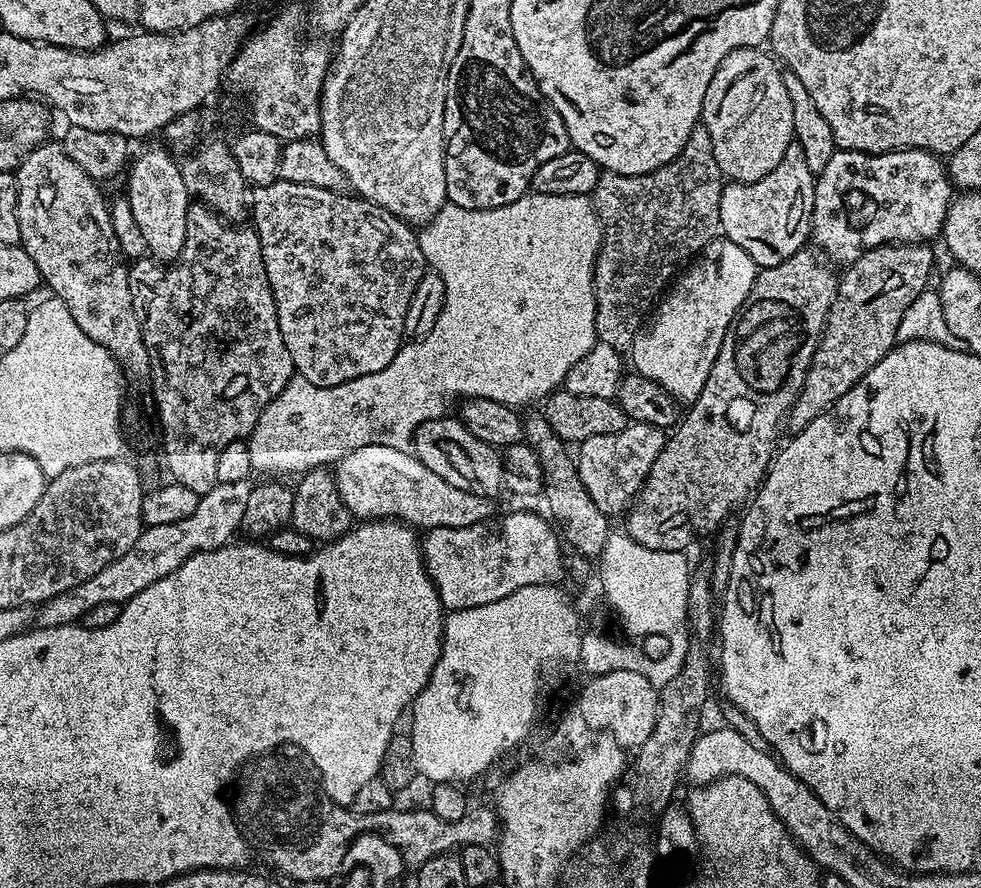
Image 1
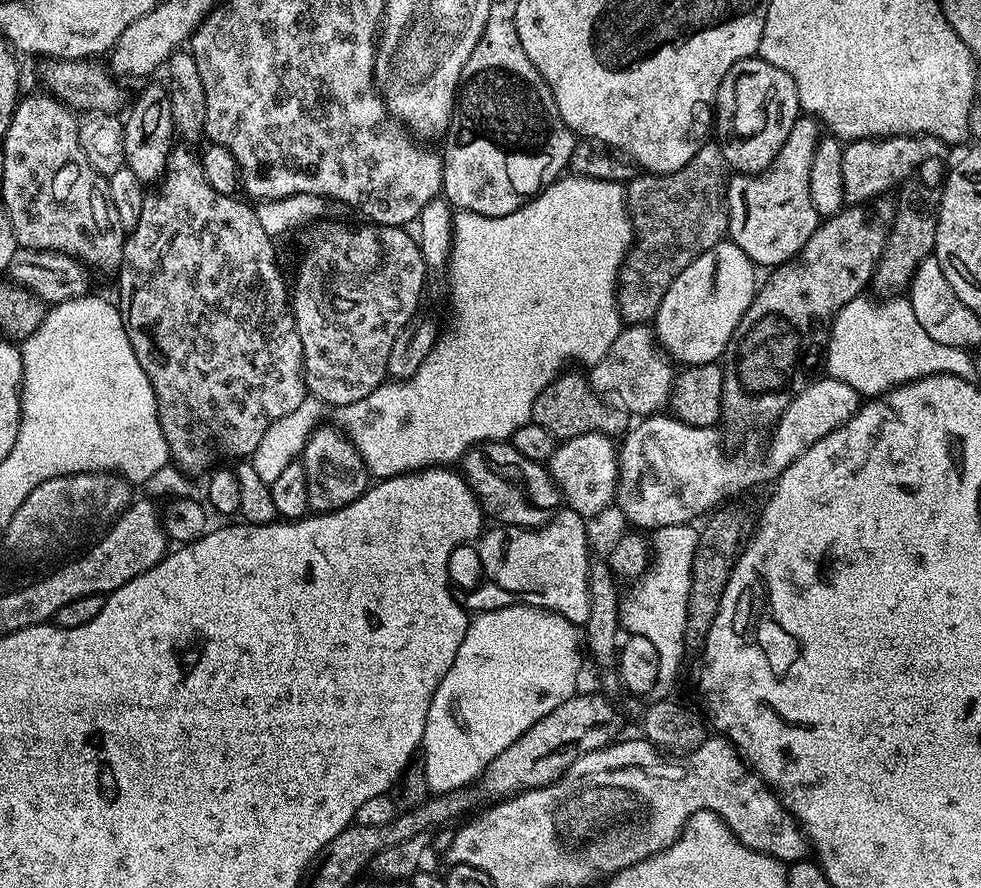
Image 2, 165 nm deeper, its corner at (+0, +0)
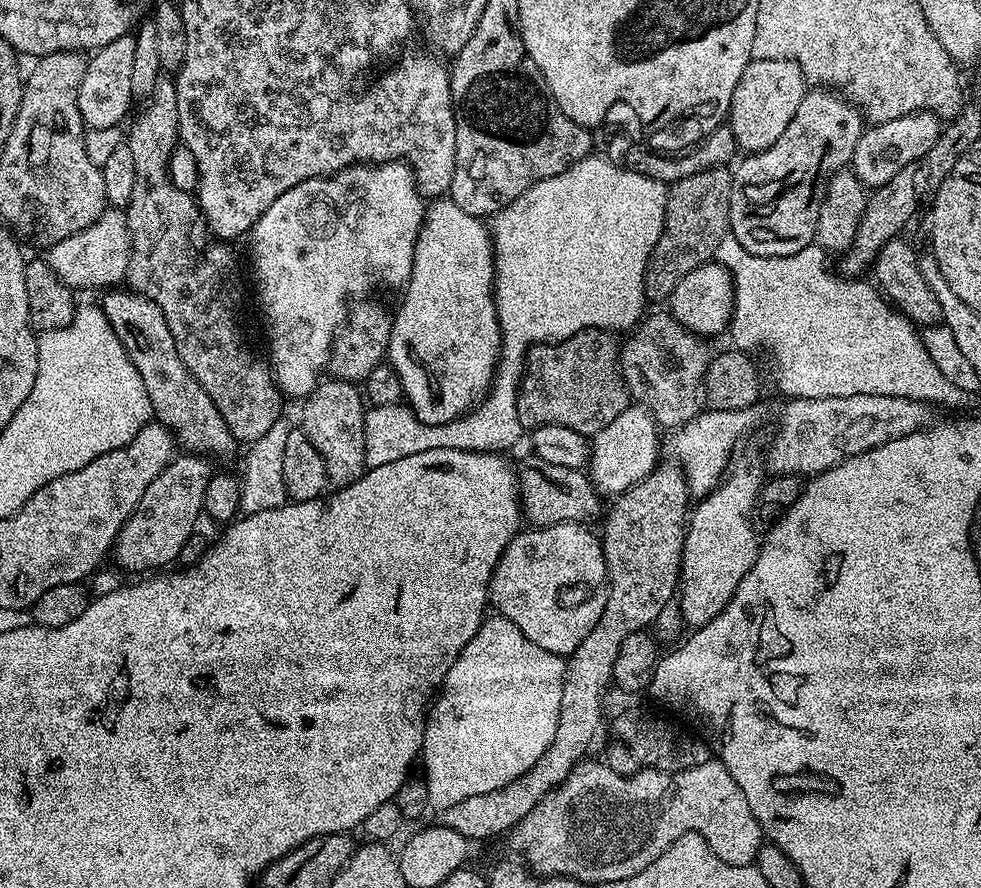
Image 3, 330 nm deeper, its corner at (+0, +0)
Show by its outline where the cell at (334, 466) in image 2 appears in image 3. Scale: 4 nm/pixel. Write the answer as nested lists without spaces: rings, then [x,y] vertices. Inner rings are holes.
[[[321,379],[303,401],[305,404],[302,427],[310,442],[314,442],[318,454],[322,454],[322,462],[326,462],[329,481],[333,485],[343,486],[361,480],[366,471],[366,438],[364,437],[366,400],[361,389],[353,381],[327,379]]]

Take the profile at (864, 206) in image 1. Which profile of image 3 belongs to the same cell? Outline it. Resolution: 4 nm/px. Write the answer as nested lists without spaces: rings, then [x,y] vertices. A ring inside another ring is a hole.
[[[915,112],[902,118],[894,118],[890,122],[882,122],[865,127],[858,138],[858,146],[854,146],[854,154],[850,171],[869,189],[881,188],[898,170],[923,161],[928,155],[930,146],[938,142],[938,134],[942,127],[940,117],[933,112]]]

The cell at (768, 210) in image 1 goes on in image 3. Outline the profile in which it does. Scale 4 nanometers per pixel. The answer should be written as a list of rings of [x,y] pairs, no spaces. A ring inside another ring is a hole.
[[[805,91],[802,102],[798,102],[794,118],[790,118],[790,126],[786,126],[785,132],[778,137],[778,142],[761,152],[745,155],[744,161],[735,165],[728,215],[730,235],[738,238],[738,242],[742,242],[746,250],[750,250],[750,254],[759,256],[798,254],[798,250],[813,243],[818,226],[818,210],[824,191],[828,189],[828,179],[835,172],[847,169],[851,165],[854,146],[858,146],[858,138],[863,134],[865,127],[866,121],[860,109],[848,103],[835,91]]]

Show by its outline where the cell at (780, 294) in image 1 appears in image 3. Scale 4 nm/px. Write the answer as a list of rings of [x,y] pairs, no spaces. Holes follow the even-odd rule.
[[[919,163],[906,166],[890,178],[881,188],[875,189],[869,195],[868,205],[862,214],[862,220],[858,222],[858,232],[852,243],[852,247],[843,253],[844,260],[843,275],[848,278],[856,278],[866,273],[873,267],[873,260],[882,250],[884,244],[897,239],[903,228],[907,226],[908,219],[916,212],[920,204],[920,191],[924,188],[924,176],[926,172]]]

